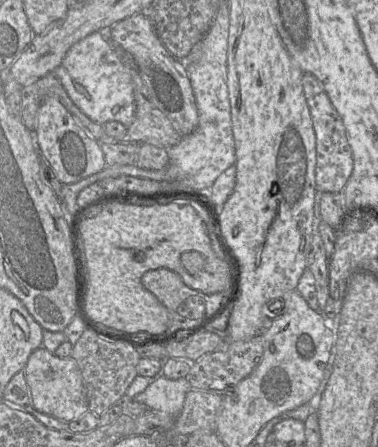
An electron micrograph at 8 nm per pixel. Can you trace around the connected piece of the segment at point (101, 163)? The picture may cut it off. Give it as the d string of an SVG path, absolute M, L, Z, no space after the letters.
M48 96L41 104L36 121L35 129L38 137L41 152L54 171L57 179L62 184L73 184L86 177L89 177L101 171L106 166L101 144L90 137L76 122L71 113L63 106L59 99L55 96Z

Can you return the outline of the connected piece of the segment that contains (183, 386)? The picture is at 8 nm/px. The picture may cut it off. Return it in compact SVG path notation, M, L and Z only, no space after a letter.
M160 375L133 399L153 411L178 416L182 410L186 394L191 390L186 378L170 380Z

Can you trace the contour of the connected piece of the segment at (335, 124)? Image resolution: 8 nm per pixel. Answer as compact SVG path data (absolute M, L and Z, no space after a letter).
M303 73L302 87L316 137L315 190L318 194L342 192L354 167L345 126L323 86L313 75Z

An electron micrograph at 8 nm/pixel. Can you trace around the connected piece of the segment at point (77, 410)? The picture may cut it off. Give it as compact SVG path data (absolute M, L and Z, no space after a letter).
M40 346L32 352L24 370L26 381L31 391L33 405L35 409L41 413L64 422L71 422L89 412L89 405L82 374L77 362L73 358L60 358L55 353L52 353L43 346Z

